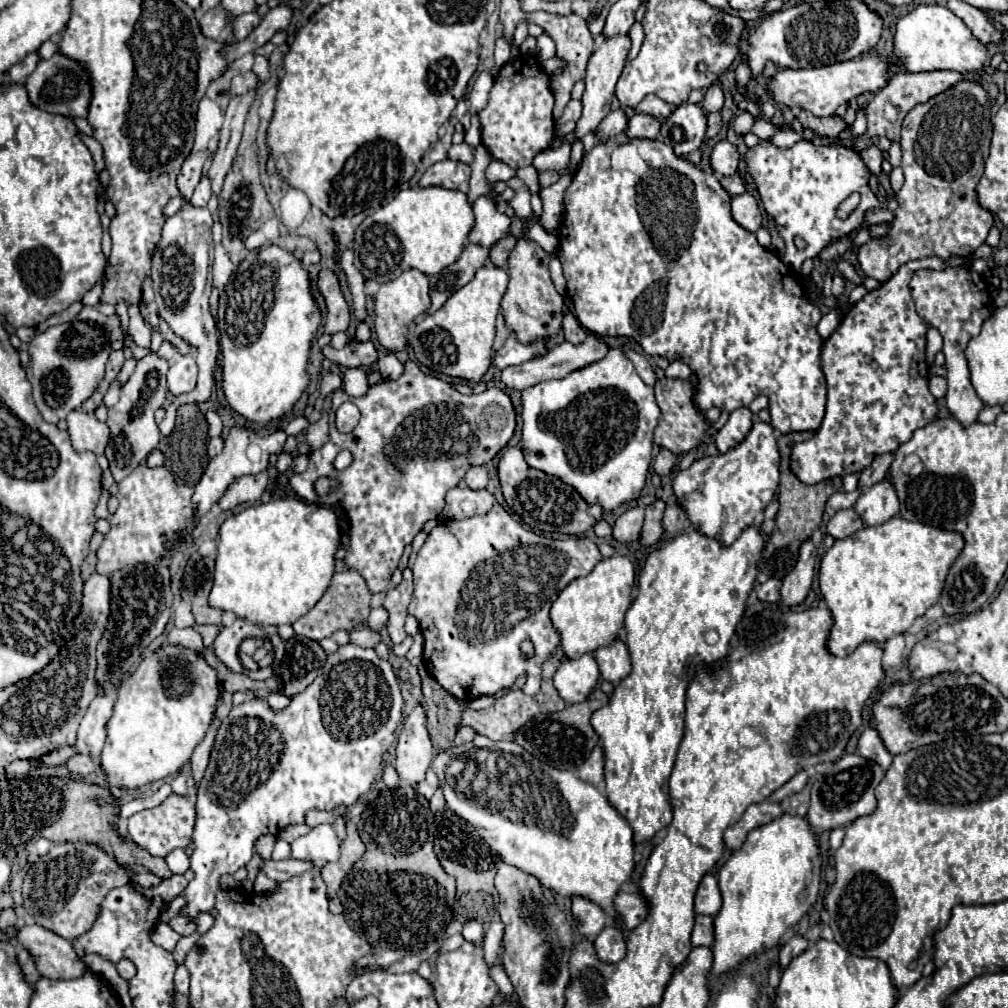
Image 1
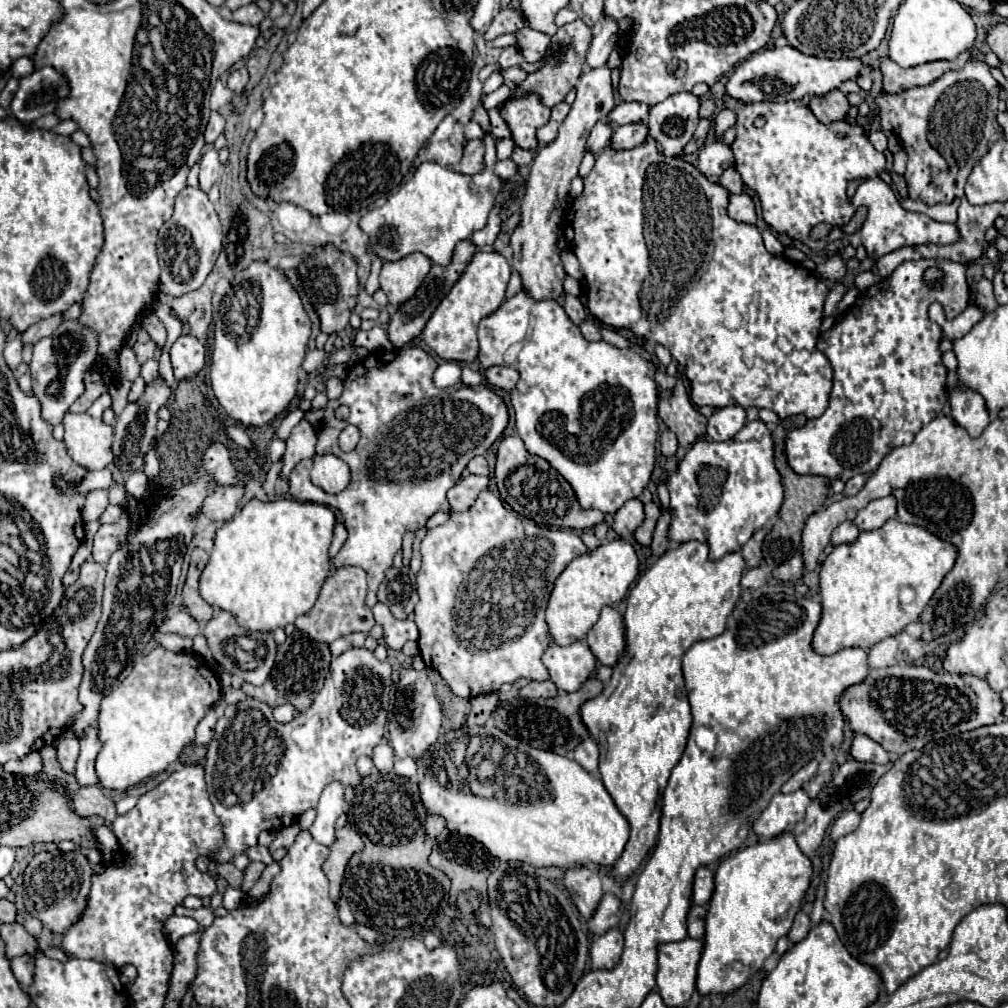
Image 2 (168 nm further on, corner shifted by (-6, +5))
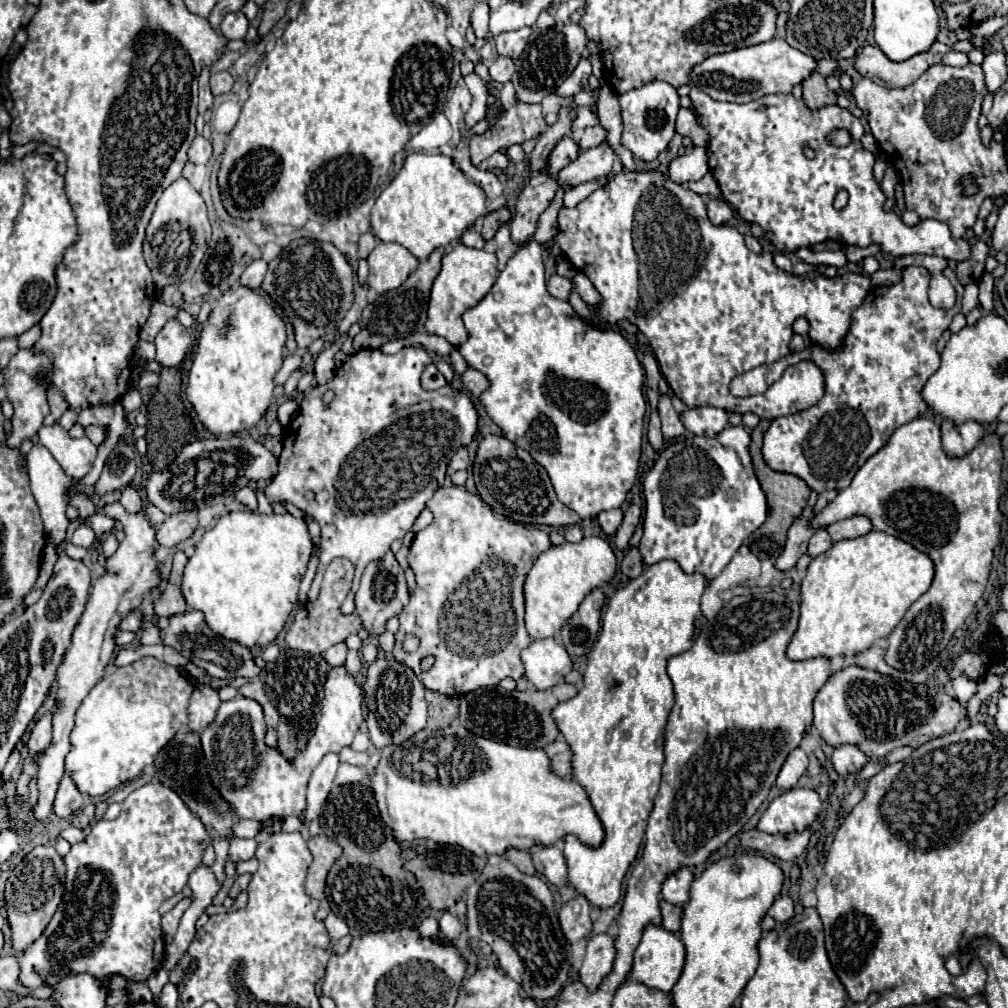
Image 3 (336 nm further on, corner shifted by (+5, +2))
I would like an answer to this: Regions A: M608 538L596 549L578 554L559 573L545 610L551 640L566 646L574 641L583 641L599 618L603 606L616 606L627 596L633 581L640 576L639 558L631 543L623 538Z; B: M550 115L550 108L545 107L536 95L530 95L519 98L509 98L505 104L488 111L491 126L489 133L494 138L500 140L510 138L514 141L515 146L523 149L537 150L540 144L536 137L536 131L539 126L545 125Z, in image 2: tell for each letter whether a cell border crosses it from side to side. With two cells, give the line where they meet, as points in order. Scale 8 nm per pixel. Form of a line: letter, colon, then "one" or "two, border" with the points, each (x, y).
A: one
B: two, border (499, 107), (501, 117), (506, 123), (511, 137)

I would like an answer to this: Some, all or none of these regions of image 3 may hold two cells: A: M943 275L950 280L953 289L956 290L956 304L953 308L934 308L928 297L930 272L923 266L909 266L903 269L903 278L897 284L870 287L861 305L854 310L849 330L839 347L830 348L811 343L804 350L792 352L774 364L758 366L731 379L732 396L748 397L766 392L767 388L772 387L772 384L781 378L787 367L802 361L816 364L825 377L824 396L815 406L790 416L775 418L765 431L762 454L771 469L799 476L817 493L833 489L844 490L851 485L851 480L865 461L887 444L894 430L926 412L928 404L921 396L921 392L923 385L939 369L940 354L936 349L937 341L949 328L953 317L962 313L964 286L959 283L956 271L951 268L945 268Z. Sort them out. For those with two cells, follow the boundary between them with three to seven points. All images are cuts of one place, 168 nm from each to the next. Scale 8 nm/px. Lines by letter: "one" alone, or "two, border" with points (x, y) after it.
A: one

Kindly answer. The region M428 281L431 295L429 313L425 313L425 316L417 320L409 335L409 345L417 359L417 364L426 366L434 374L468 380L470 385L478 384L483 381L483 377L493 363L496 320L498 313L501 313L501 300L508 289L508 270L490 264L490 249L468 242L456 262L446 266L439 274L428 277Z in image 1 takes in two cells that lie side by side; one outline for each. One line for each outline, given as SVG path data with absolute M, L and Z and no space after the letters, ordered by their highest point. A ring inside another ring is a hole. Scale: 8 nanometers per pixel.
M469 242L464 245L456 262L446 266L439 274L428 277L431 295L429 313L440 309L454 292L472 281L476 271L487 264L490 264L490 249Z
M493 264L484 265L476 271L472 281L454 292L440 309L420 317L409 335L417 364L426 366L434 374L468 380L470 385L483 381L493 363L496 320L508 284L508 270Z

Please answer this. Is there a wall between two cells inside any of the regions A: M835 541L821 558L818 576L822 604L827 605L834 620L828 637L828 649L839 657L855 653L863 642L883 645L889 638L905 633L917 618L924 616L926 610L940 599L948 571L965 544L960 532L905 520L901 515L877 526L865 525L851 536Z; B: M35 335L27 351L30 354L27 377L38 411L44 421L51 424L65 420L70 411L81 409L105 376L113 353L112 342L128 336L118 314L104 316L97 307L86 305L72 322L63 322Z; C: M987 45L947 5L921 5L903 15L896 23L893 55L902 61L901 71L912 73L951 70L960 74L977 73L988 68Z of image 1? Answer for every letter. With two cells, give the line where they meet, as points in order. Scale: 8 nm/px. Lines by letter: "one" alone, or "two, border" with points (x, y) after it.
A: one
B: one
C: one

